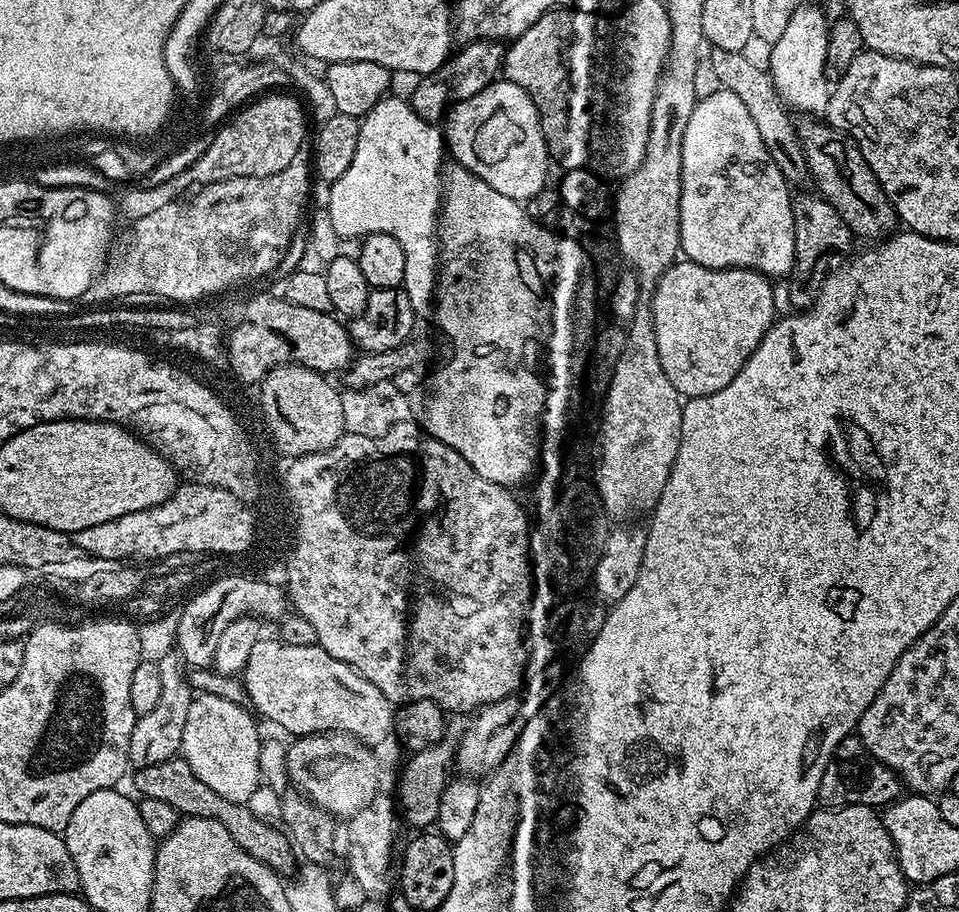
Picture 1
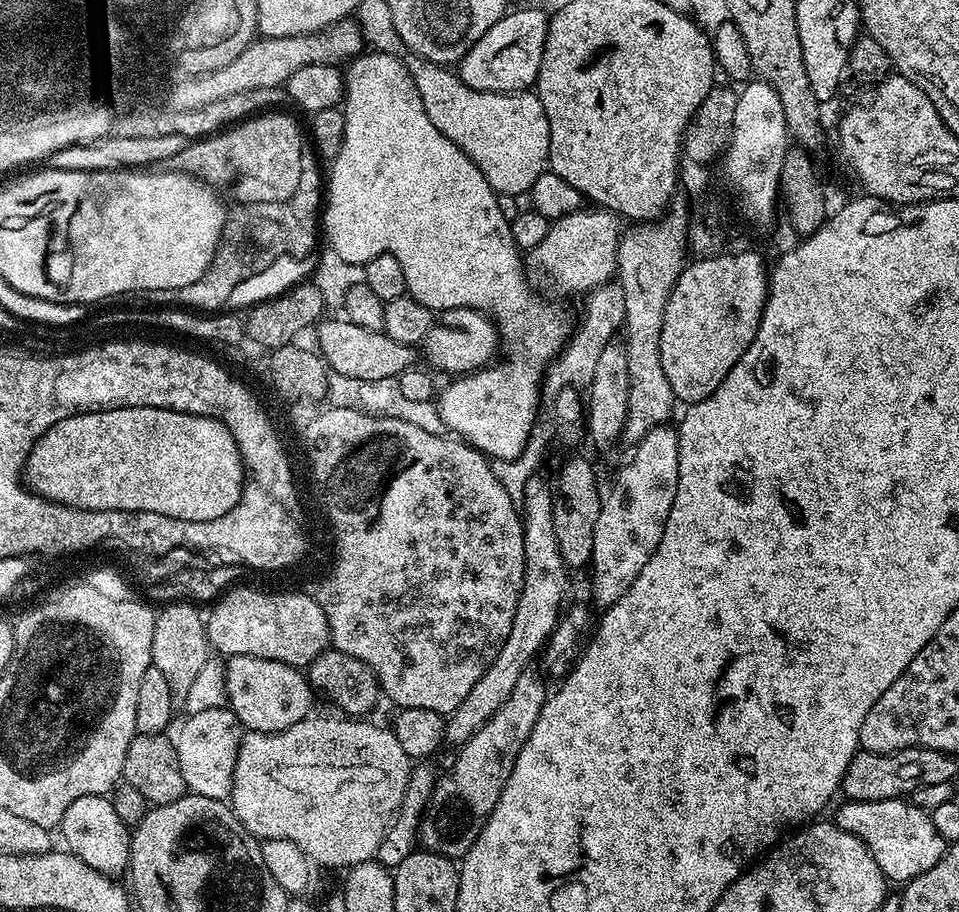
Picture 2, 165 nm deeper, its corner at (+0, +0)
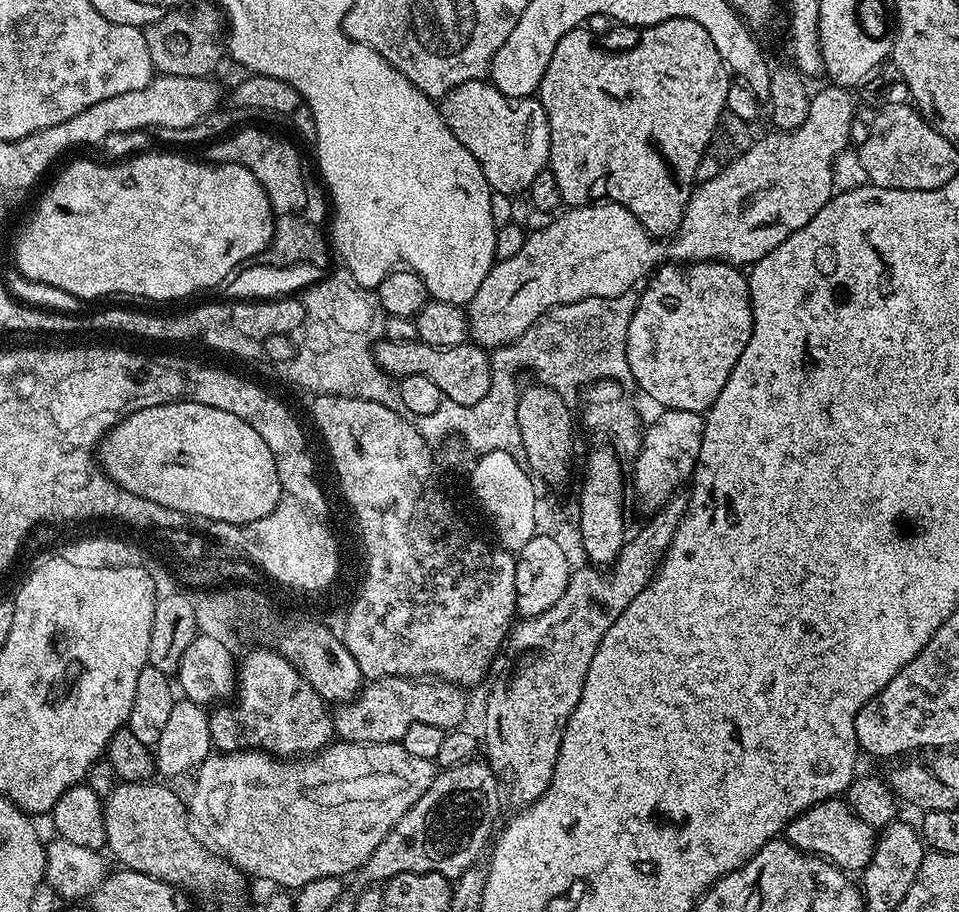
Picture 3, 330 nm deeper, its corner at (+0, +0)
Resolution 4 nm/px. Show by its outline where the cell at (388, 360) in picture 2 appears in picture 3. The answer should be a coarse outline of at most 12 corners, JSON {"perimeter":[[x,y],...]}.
{"perimeter":[[475,342],[376,343],[393,378],[422,374],[472,406],[490,389],[489,353]]}

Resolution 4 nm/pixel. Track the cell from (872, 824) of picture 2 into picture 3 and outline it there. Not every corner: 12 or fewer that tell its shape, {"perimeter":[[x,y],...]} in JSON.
{"perimeter":[[843,799],[786,826],[789,844],[849,874],[870,862],[877,829]]}

